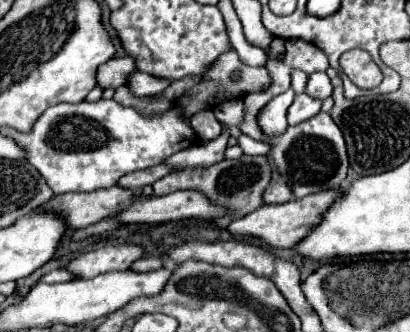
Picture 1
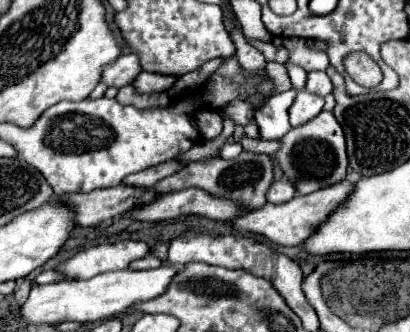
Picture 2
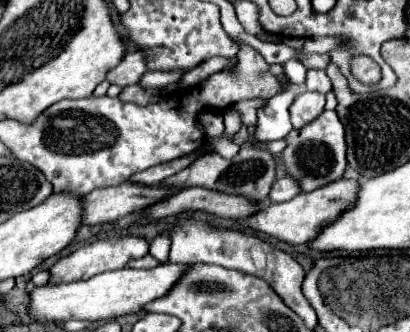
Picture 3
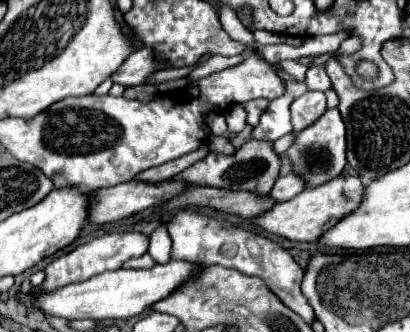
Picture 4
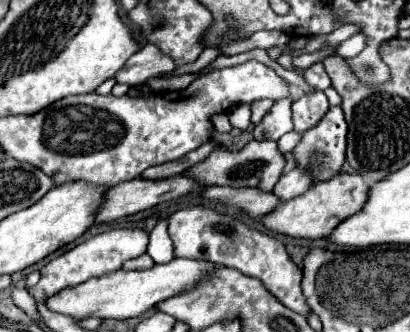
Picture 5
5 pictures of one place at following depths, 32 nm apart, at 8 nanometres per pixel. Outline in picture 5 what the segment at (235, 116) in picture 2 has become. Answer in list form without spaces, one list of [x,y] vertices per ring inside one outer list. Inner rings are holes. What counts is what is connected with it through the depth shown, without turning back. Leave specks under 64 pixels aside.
[[[262,99],[258,100],[258,102],[252,102],[250,104],[251,107],[251,122],[256,125],[258,124],[264,115],[270,110],[270,106],[272,106],[272,100],[270,99]]]

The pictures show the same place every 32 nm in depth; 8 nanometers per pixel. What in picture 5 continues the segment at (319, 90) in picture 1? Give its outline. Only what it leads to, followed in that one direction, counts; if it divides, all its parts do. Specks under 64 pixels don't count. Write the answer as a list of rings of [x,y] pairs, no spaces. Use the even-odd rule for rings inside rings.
[[[322,62],[312,64],[310,68],[306,68],[306,70],[304,70],[304,80],[306,80],[310,86],[314,86],[316,90],[326,90],[326,88],[330,86],[330,78],[328,78],[328,74],[324,72]]]

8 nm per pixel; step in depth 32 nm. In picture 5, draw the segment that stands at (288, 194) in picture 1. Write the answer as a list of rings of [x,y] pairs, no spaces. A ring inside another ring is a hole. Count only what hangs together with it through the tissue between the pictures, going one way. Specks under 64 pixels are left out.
[[[294,168],[292,172],[284,174],[278,184],[274,186],[274,194],[280,196],[282,200],[290,200],[296,198],[300,194],[304,194],[306,190],[310,190],[316,184],[316,180],[312,178],[312,174],[304,168]]]

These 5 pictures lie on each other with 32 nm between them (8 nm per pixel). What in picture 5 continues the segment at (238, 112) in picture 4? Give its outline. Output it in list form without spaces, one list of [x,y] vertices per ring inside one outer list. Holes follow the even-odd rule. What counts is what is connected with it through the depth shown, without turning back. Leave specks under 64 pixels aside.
[[[238,104],[229,113],[229,120],[233,128],[245,130],[251,124],[251,110],[249,104]]]

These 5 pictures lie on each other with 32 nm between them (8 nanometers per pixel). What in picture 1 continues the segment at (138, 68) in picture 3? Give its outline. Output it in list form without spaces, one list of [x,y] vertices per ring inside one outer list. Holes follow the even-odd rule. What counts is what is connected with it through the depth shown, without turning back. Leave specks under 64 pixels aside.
[[[132,56],[114,58],[98,68],[98,84],[102,88],[118,88],[124,86],[130,78],[130,74],[136,72],[136,60]]]

